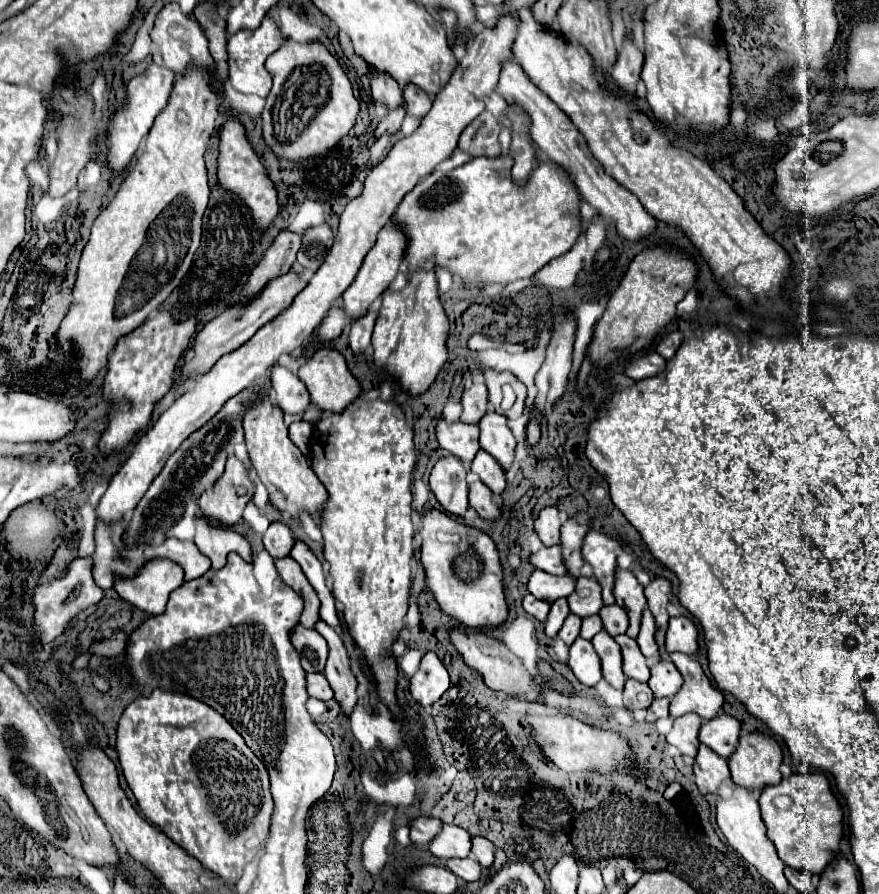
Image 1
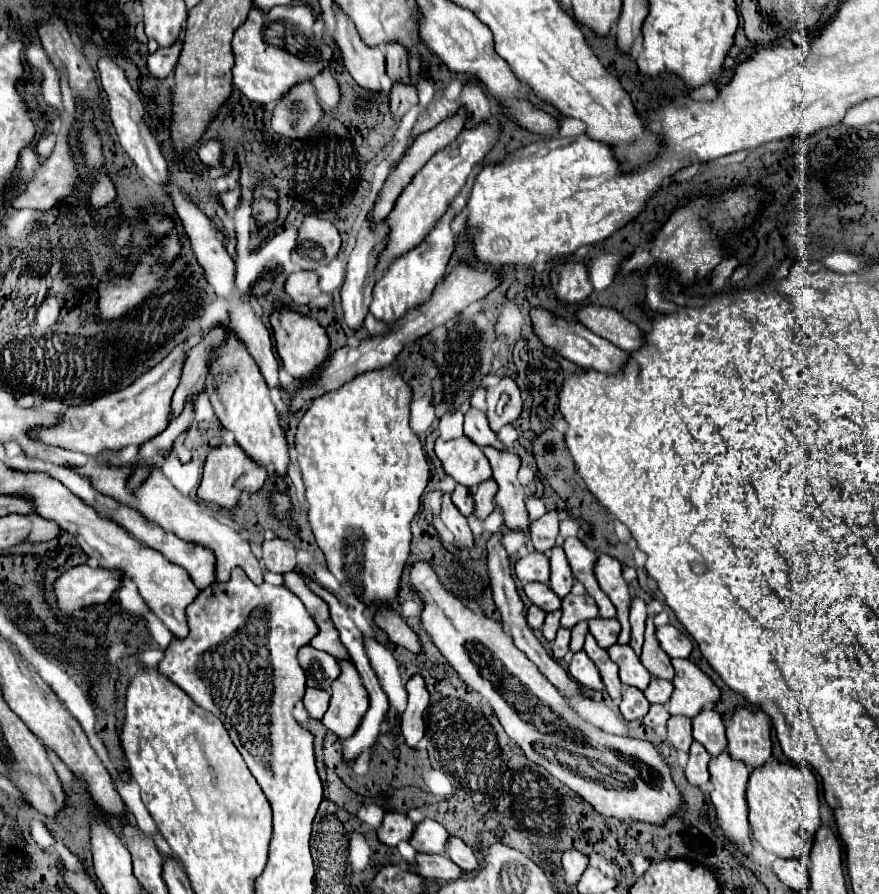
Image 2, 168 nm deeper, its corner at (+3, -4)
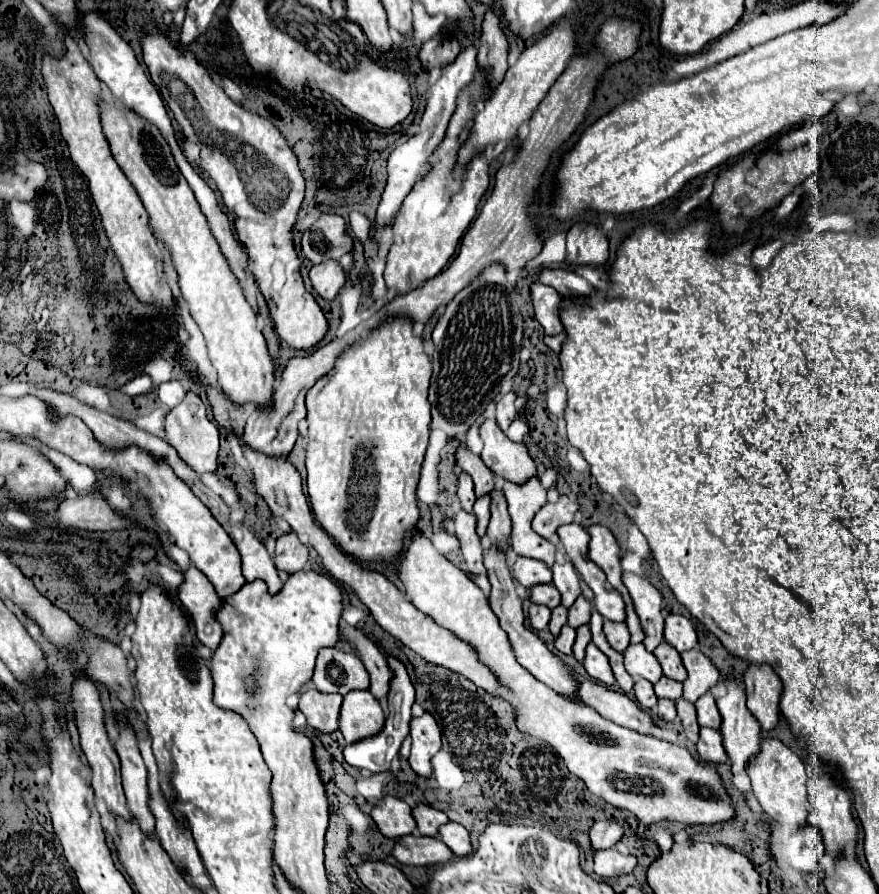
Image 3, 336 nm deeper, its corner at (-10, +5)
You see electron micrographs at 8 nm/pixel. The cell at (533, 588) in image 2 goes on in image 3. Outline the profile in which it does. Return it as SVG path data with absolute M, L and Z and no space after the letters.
M536 585L534 589L530 589L530 603L554 609L560 605L560 593L554 585Z

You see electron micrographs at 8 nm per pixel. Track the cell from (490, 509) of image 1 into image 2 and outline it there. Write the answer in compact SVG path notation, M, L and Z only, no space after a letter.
M457 484L457 488L455 488L455 492L453 492L451 498L453 498L453 504L459 508L459 512L463 516L471 516L473 514L473 496L471 496L469 488Z

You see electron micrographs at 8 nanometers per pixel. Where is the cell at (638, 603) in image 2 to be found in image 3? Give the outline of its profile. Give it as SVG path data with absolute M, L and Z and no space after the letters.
M624 571L622 579L624 579L626 589L630 591L636 613L642 621L642 629L646 633L644 647L648 651L654 651L664 639L664 635L662 635L664 633L664 617L660 613L662 611L662 607L660 607L662 595L646 577Z

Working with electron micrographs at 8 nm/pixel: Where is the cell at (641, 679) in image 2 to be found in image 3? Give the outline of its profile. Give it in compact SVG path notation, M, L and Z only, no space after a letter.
M642 643L630 645L630 649L624 651L624 665L632 677L644 677L650 683L658 683L662 677L662 667Z

